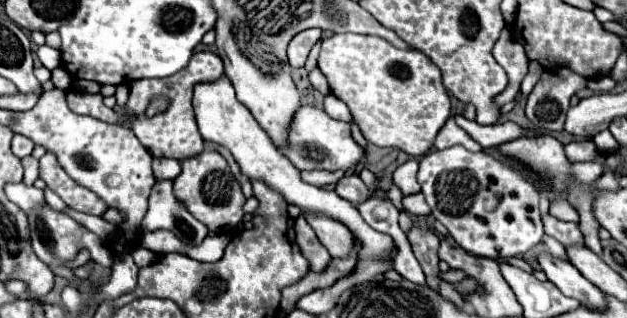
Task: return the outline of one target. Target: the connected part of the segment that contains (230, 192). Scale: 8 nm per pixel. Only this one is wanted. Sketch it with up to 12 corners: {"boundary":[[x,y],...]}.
{"boundary":[[218,151],[182,161],[174,193],[210,233],[244,219],[246,197]]}

